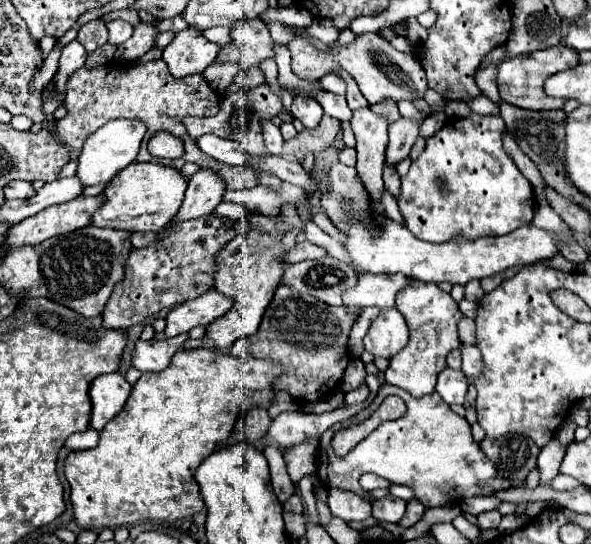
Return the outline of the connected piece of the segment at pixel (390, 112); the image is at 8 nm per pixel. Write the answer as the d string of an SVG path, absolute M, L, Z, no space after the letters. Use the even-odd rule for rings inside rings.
M382 102L382 104L374 104L374 106L370 106L376 114L380 114L380 116L384 116L384 118L388 118L388 122L392 124L392 122L396 122L398 118L400 118L400 112L398 112L398 106L396 104L392 104L392 102Z

